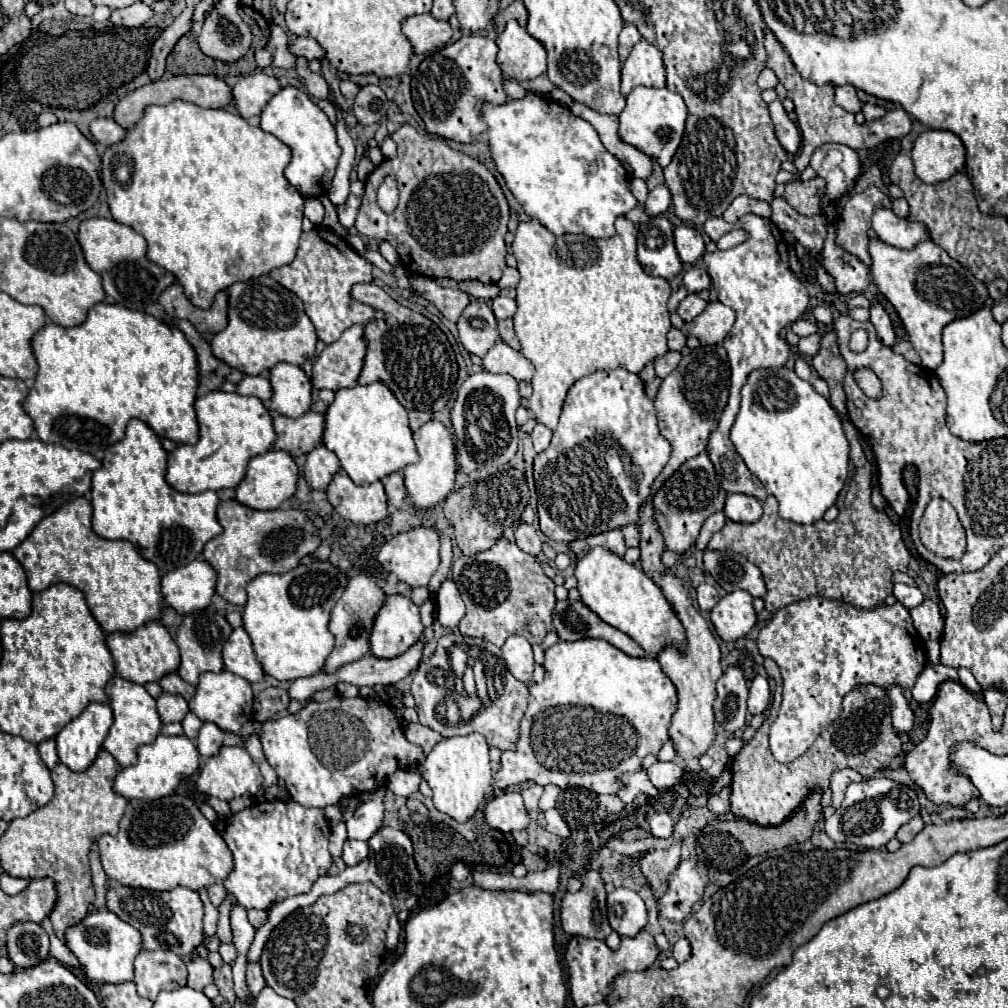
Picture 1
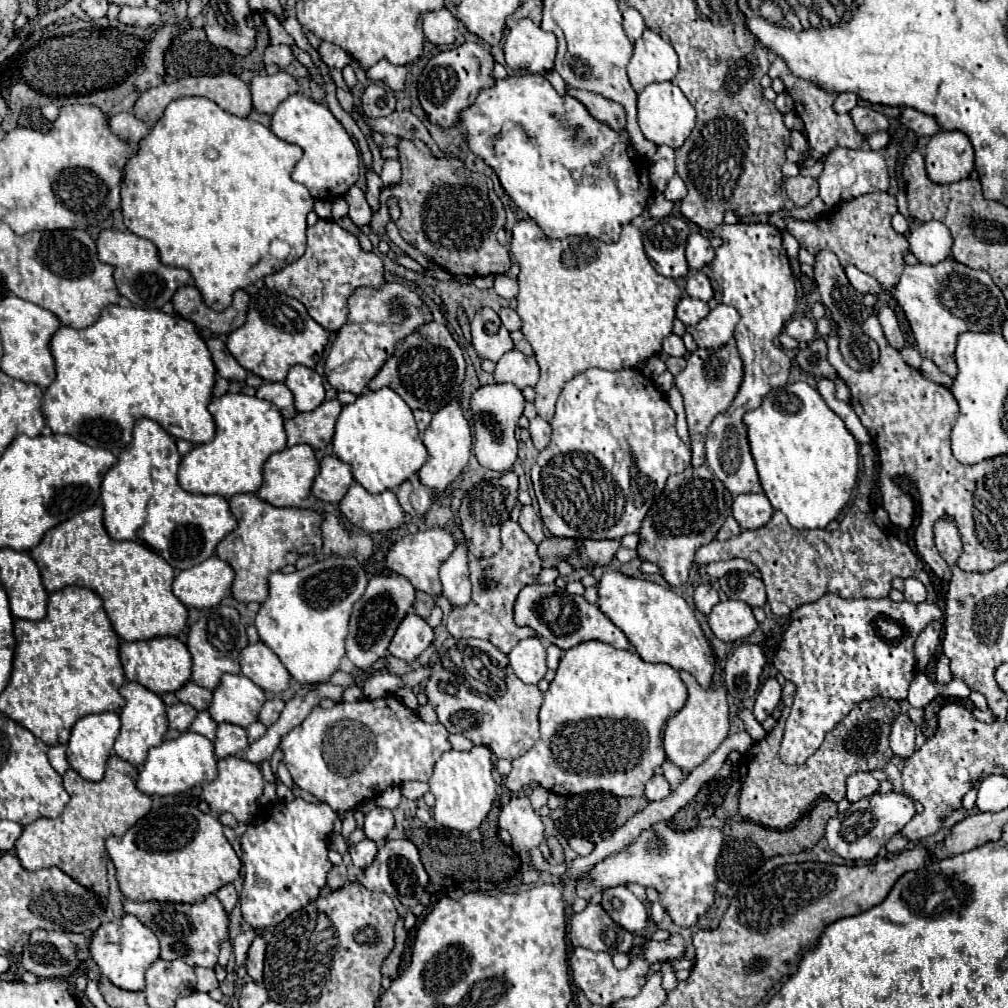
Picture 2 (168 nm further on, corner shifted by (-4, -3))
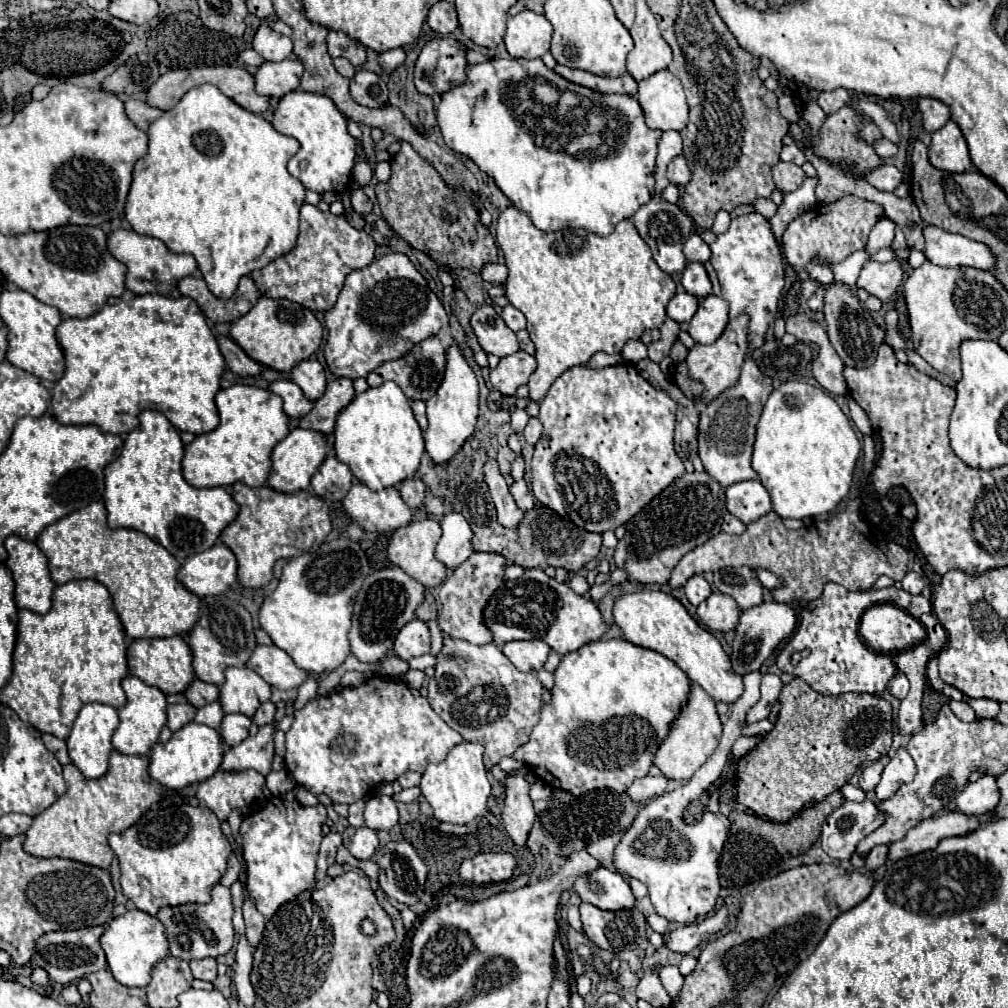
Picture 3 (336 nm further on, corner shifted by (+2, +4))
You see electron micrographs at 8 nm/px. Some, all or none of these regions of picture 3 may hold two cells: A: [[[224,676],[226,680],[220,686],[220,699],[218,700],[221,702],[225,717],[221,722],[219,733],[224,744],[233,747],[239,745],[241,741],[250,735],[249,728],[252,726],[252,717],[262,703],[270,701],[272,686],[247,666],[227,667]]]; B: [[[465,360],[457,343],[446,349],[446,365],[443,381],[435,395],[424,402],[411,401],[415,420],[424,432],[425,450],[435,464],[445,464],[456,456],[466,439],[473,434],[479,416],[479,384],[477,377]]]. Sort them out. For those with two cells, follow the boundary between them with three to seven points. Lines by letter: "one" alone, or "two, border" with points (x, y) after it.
A: two, border (225, 714), (240, 712), (251, 718)
B: two, border (426, 402), (427, 426), (424, 432)

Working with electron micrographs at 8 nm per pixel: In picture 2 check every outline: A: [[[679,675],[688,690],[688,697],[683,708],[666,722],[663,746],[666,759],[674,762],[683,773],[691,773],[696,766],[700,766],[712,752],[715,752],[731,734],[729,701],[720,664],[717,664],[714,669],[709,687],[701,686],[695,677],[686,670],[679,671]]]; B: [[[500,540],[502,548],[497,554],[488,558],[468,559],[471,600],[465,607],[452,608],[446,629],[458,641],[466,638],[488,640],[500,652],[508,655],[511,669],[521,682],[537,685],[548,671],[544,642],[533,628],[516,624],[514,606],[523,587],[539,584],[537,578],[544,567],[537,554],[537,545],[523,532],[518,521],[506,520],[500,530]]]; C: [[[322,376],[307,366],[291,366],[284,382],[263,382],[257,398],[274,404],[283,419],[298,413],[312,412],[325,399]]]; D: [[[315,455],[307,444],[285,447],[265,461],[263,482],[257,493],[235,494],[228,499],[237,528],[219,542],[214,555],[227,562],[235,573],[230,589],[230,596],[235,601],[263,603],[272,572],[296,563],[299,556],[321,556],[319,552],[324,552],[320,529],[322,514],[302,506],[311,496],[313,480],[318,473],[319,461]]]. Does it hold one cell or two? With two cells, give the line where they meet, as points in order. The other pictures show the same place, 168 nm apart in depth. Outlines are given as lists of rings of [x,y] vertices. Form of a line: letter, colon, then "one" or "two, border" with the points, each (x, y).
A: one
B: two, border (539, 638), (531, 636), (521, 639), (508, 654)
C: two, border (284, 382), (284, 385), (292, 393), (293, 407), (298, 412)
D: two, border (255, 494), (272, 505), (279, 507), (301, 506)

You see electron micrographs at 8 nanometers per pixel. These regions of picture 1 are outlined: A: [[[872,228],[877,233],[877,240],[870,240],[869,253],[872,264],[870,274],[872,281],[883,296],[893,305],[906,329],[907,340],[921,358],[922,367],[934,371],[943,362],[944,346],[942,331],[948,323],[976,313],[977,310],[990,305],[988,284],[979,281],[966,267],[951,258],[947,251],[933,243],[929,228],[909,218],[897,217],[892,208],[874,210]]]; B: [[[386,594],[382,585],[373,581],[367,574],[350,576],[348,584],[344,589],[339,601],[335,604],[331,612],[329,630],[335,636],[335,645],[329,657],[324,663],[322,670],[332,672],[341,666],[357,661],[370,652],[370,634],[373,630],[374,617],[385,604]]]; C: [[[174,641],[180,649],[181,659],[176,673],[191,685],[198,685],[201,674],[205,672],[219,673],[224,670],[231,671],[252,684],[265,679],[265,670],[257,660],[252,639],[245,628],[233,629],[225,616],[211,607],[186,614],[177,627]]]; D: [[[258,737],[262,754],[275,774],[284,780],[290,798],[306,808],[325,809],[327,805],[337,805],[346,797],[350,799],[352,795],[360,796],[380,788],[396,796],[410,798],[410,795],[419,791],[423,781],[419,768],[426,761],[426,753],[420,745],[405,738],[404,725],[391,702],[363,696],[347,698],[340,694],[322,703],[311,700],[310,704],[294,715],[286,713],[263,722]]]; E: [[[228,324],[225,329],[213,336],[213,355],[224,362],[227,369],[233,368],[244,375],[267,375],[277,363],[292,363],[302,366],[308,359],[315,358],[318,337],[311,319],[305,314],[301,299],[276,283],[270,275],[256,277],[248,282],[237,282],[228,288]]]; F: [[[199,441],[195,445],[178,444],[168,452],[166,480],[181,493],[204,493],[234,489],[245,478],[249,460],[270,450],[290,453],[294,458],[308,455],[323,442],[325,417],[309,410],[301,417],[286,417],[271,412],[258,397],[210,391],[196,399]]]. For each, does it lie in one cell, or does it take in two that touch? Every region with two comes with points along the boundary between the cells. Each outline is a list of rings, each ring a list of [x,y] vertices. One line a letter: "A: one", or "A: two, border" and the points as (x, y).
A: two, border (877, 239), (905, 249), (910, 249), (921, 241), (931, 240)
B: one
C: two, border (234, 629), (226, 638), (221, 649), (224, 669)
D: two, border (418, 769), (416, 767), (399, 768), (386, 779), (384, 787)
E: one
F: two, border (273, 413), (271, 420), (276, 438), (272, 449)

